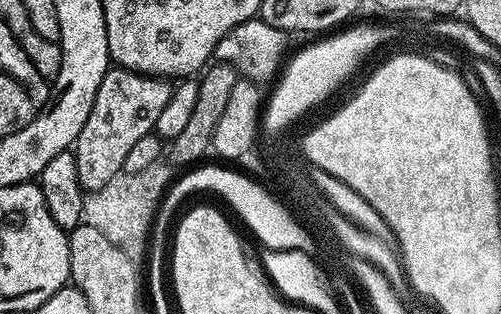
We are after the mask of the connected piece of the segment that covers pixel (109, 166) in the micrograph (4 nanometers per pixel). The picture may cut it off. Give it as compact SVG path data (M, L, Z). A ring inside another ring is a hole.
M118 66L108 67L97 90L97 98L93 98L93 110L89 118L85 118L85 126L81 126L81 134L73 145L77 178L84 193L92 194L101 190L105 182L123 171L123 163L129 150L154 129L172 91L172 85L164 79L144 78Z

